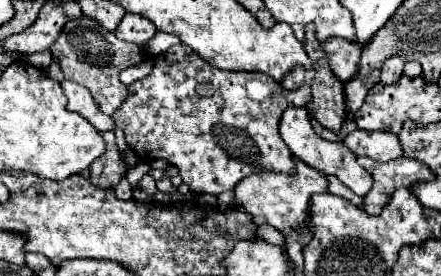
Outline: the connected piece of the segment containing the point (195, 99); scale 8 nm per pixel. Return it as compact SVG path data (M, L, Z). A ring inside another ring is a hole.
M177 44L155 56L153 72L129 86L129 96L111 118L115 126L125 132L127 144L135 150L139 160L151 162L153 158L163 158L179 168L179 176L191 192L219 196L225 190L233 190L237 182L249 174L265 170L295 174L293 154L279 134L279 118L289 106L307 106L309 102L309 88L287 92L281 82L273 82L273 78L265 78L265 74L229 74L229 70L213 70L213 66L201 60L189 46Z

